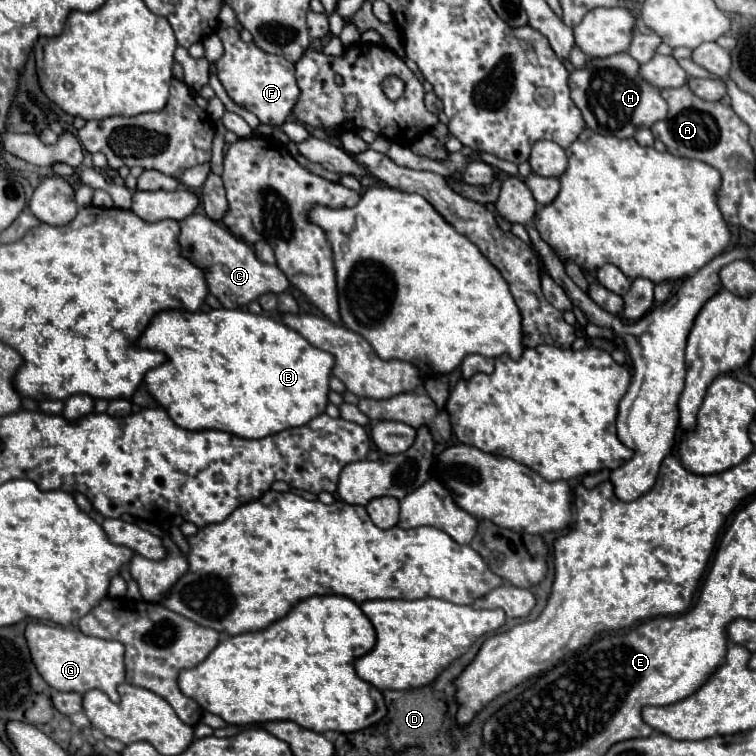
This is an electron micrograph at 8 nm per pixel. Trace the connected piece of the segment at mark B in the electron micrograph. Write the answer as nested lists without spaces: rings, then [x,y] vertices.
[[[215,309],[211,313],[161,311],[153,317],[137,345],[169,357],[167,363],[145,375],[145,385],[169,417],[189,431],[217,429],[241,439],[263,439],[309,423],[321,415],[329,403],[329,379],[335,357],[313,347],[297,331],[281,321],[277,323],[269,315],[255,315],[241,309]]]

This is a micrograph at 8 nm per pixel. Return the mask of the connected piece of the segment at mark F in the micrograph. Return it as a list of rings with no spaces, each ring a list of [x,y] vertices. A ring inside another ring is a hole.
[[[219,29],[219,39],[223,41],[225,53],[217,61],[217,77],[225,87],[227,95],[247,111],[259,117],[261,125],[283,125],[293,113],[293,107],[299,99],[299,87],[295,81],[295,65],[285,61],[285,57],[265,53],[255,43],[241,41],[237,29]]]

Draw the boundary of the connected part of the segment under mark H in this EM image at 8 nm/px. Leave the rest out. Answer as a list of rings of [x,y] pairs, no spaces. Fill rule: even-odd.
[[[629,53],[587,59],[583,69],[571,71],[569,89],[573,103],[583,115],[585,127],[601,135],[629,139],[639,127],[651,127],[667,117],[667,101],[661,97],[661,89],[639,75],[639,63]]]

